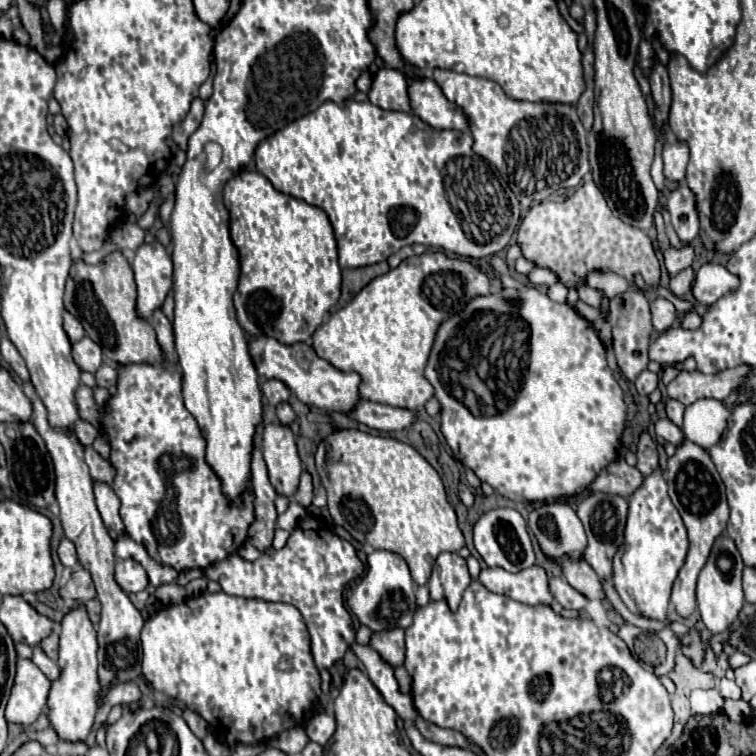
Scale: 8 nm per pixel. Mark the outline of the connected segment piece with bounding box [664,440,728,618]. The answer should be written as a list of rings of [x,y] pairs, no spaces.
[[[686,440],[680,448],[676,448],[676,454],[672,458],[668,458],[668,466],[664,472],[666,472],[670,498],[676,506],[676,510],[680,512],[684,526],[688,530],[688,538],[690,538],[688,556],[682,566],[682,572],[678,574],[678,580],[674,582],[670,600],[680,618],[690,618],[698,608],[698,604],[696,604],[698,574],[710,556],[714,540],[726,530],[726,522],[728,522],[726,490],[724,490],[724,484],[714,468],[708,452],[690,440]]]

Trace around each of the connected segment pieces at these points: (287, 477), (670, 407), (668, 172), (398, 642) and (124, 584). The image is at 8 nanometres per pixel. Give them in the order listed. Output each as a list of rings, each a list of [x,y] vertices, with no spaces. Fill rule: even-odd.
[[[266,426],[262,438],[264,462],[268,466],[270,484],[278,496],[292,498],[298,490],[302,462],[296,452],[296,440],[286,426]]]
[[[668,400],[666,402],[666,414],[668,414],[668,418],[674,422],[674,424],[678,424],[678,426],[682,426],[682,416],[684,416],[684,404],[682,402],[678,402],[678,400]]]
[[[682,142],[664,144],[664,176],[672,182],[682,182],[686,176],[688,148]]]
[[[394,628],[394,630],[386,630],[386,632],[376,632],[372,636],[372,640],[370,640],[370,646],[392,668],[404,664],[406,646],[404,646],[404,630],[402,628]]]
[[[118,560],[116,562],[116,582],[124,592],[142,592],[148,586],[148,574],[144,566],[136,560]]]

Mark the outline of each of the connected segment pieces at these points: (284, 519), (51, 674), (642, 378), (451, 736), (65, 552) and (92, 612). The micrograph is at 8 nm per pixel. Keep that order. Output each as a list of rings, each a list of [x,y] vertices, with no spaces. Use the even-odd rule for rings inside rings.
[[[290,500],[290,508],[278,516],[278,528],[292,532],[296,528],[296,524],[306,516],[306,510],[302,506],[296,504],[296,500]]]
[[[34,646],[34,656],[32,656],[32,662],[50,678],[50,680],[56,680],[58,678],[58,664],[54,660],[50,660],[44,650],[40,646]]]
[[[644,370],[638,378],[636,378],[636,390],[638,390],[638,394],[640,396],[648,396],[648,394],[652,394],[656,388],[658,388],[658,382],[660,382],[660,378],[656,376],[656,374],[652,374],[650,370]]]
[[[418,718],[418,730],[422,732],[424,738],[438,742],[438,744],[444,744],[444,746],[468,746],[464,734],[450,730],[450,728],[440,728],[432,722],[426,722],[424,718]]]
[[[64,538],[64,540],[60,542],[60,546],[58,546],[58,558],[60,558],[60,562],[62,562],[66,568],[76,568],[76,566],[78,566],[76,548],[74,548],[74,544],[72,544],[68,538]]]
[[[98,600],[82,602],[82,606],[86,608],[86,612],[88,612],[88,616],[90,616],[90,622],[92,622],[94,626],[98,626],[98,622],[100,622],[100,604],[98,604]]]

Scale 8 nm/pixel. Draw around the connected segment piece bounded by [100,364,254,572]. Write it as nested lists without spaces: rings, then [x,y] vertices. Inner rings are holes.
[[[126,364],[126,366],[118,366],[118,390],[116,390],[114,396],[110,396],[110,400],[104,406],[104,416],[102,416],[102,428],[100,430],[102,430],[102,434],[108,436],[108,442],[110,442],[110,448],[112,448],[112,452],[110,452],[110,464],[116,470],[116,476],[114,476],[114,480],[112,480],[110,486],[116,492],[116,496],[120,498],[120,502],[122,502],[122,506],[120,506],[120,518],[124,522],[126,534],[134,542],[142,544],[154,562],[170,566],[176,572],[190,570],[190,568],[208,568],[210,564],[220,562],[226,556],[234,554],[246,542],[246,538],[248,538],[248,526],[254,520],[254,508],[252,508],[254,494],[250,492],[250,496],[246,496],[246,508],[238,508],[238,512],[230,512],[230,508],[226,508],[226,498],[222,496],[222,488],[218,484],[218,478],[214,476],[212,468],[204,460],[206,442],[202,438],[202,432],[200,432],[194,416],[184,408],[184,402],[182,402],[182,374],[178,374],[178,372],[172,374],[162,364]]]

